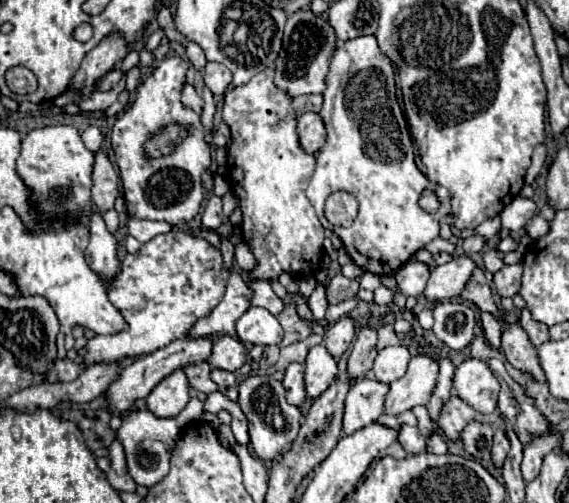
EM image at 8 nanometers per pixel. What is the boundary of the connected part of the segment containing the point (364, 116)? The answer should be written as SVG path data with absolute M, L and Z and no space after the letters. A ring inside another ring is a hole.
M359 36L355 40L347 40L345 44L341 44L333 52L333 60L331 60L325 84L327 88L323 92L323 108L319 112L325 124L325 144L315 156L317 168L307 186L307 198L311 200L323 228L333 230L341 238L347 254L353 258L357 266L373 274L393 274L419 248L423 248L429 240L439 236L439 220L451 212L449 192L441 186L431 184L421 174L421 170L415 166L415 152L413 152L411 136L409 136L407 122L397 102L397 94L395 94L393 64L391 60L387 60L387 56L379 52L375 36ZM335 190L345 190L359 200L359 214L351 228L327 226L327 218L323 216L323 204L327 196ZM425 190L431 190L439 200L439 210L433 214L425 212L419 206L419 198Z

